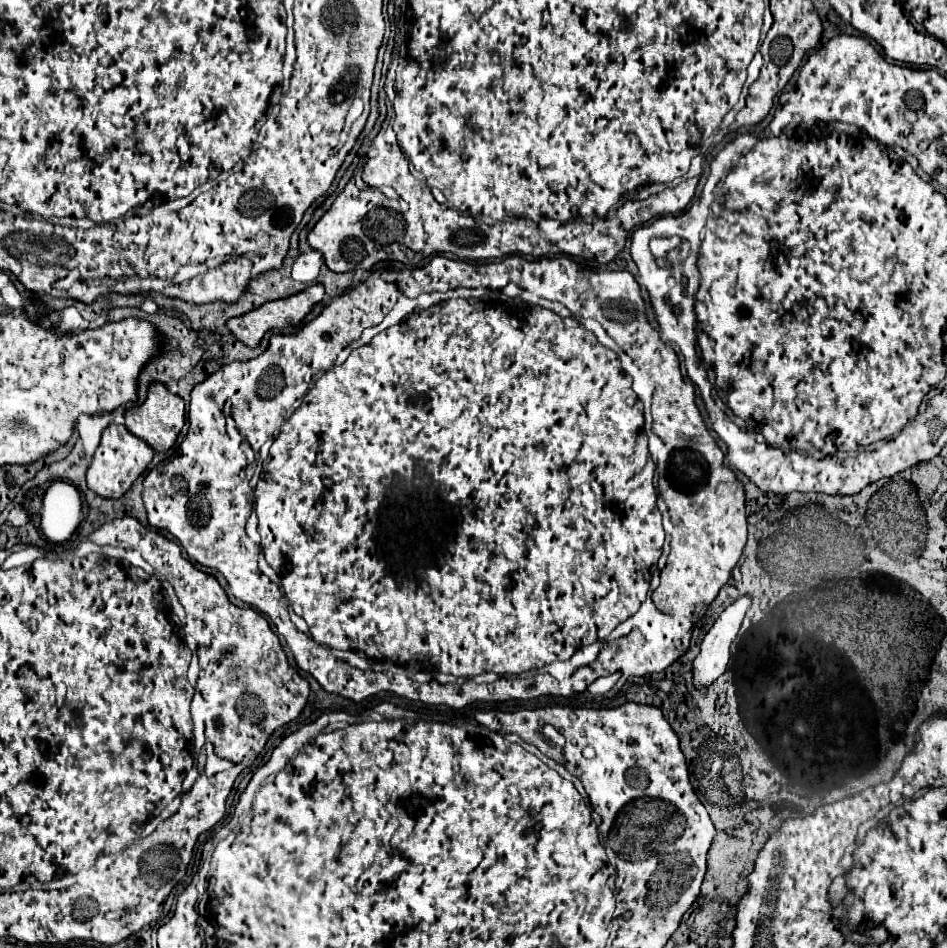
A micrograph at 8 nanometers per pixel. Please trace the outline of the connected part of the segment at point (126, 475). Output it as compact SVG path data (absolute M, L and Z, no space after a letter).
M110 424L102 432L100 446L86 472L88 488L102 498L122 498L128 492L128 488L132 486L132 482L148 468L152 456L154 456L154 450L146 442L142 442L138 436L130 434L124 426Z

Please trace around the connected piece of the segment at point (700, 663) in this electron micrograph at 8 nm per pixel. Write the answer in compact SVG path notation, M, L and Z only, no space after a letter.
M750 596L738 598L720 614L710 632L704 636L700 654L694 658L692 664L694 688L698 690L706 688L726 672L730 660L730 644L736 638L748 608L750 608Z

